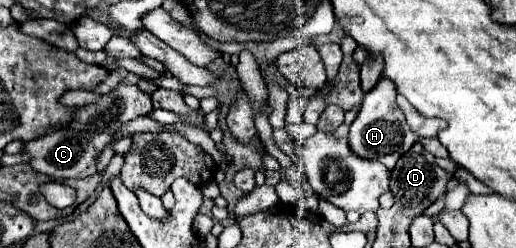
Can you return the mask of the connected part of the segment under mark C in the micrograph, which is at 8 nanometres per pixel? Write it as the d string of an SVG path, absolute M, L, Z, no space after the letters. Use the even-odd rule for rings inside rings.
M121 84L119 90L109 92L103 100L83 106L79 110L79 114L75 114L69 128L63 128L55 134L37 138L35 142L27 142L21 152L29 156L29 164L35 168L35 172L41 172L45 176L51 176L57 180L87 178L87 176L95 174L95 160L101 154L101 150L105 148L105 144L111 140L111 136L117 132L117 128L127 120L133 120L141 114L149 114L151 110L153 110L153 106L151 106L149 94L139 92L139 88L135 84ZM93 144L99 144L99 150Z

